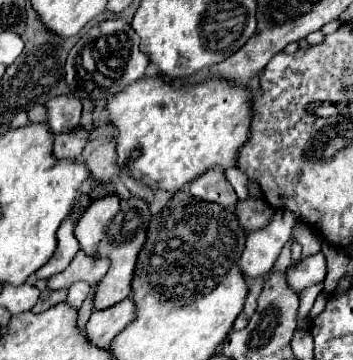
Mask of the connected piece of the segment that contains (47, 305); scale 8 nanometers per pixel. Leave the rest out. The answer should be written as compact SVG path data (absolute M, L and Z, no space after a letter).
M61 289L61 291L43 291L41 293L41 299L37 301L37 305L31 309L33 313L43 313L47 309L51 309L53 305L57 303L63 303L67 297L67 289Z

